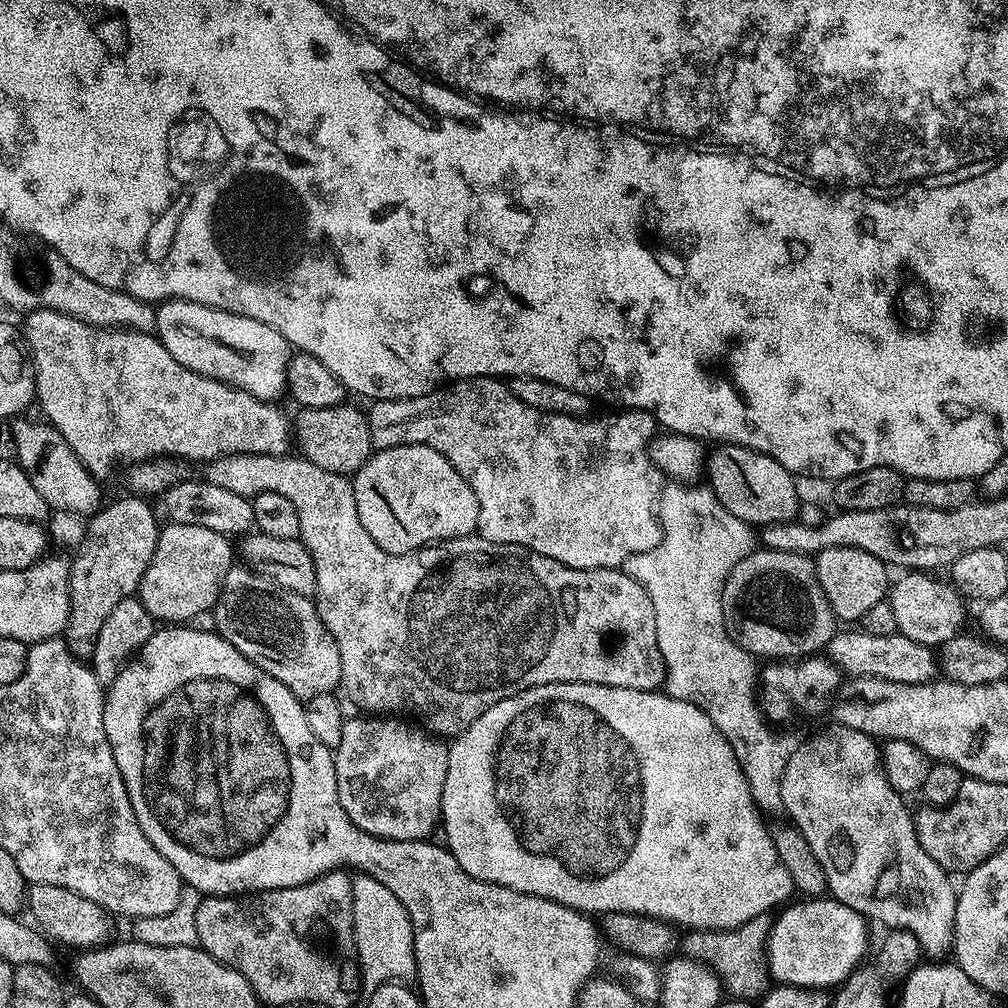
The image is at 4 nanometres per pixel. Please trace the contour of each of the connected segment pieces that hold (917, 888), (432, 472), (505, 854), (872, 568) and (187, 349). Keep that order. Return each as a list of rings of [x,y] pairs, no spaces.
[[[837,723],[835,727],[824,728],[817,736],[812,736],[809,740],[804,740],[801,744],[797,743],[793,747],[790,758],[786,762],[786,770],[782,774],[783,811],[785,813],[788,812],[787,819],[795,824],[796,829],[802,834],[802,838],[806,838],[806,842],[810,842],[810,850],[814,850],[814,858],[818,858],[818,862],[822,862],[822,870],[826,870],[828,892],[831,899],[850,906],[850,910],[859,912],[861,916],[867,918],[869,921],[881,920],[886,926],[885,929],[910,929],[919,938],[921,949],[927,955],[928,952],[932,955],[929,957],[947,957],[944,955],[949,955],[952,952],[957,889],[954,887],[954,884],[952,888],[951,882],[948,881],[951,880],[949,873],[940,868],[938,862],[934,862],[934,858],[930,858],[930,854],[926,854],[926,850],[922,850],[922,846],[918,842],[918,834],[916,833],[916,821],[913,809],[911,807],[908,809],[904,805],[905,797],[898,790],[894,790],[894,786],[890,784],[890,778],[884,772],[881,745],[873,737],[862,734],[862,730],[854,730],[842,723]]]
[[[407,444],[373,451],[372,456],[351,477],[358,518],[382,550],[400,556],[442,540],[471,536],[476,532],[480,507],[474,490],[430,446]]]
[[[601,684],[534,686],[490,706],[490,710],[482,713],[466,731],[448,744],[446,786],[442,786],[440,803],[442,832],[444,828],[444,836],[448,839],[446,847],[466,874],[482,882],[553,900],[585,914],[637,912],[643,916],[656,916],[677,926],[685,924],[688,930],[740,928],[750,922],[750,918],[771,913],[771,908],[779,909],[793,899],[790,870],[782,866],[778,850],[774,850],[769,825],[764,825],[760,816],[763,816],[761,809],[756,807],[746,774],[742,774],[742,766],[738,766],[738,758],[734,758],[730,742],[720,733],[718,726],[710,722],[708,715],[698,710],[698,706],[685,700],[675,700],[660,690],[639,692],[633,688]]]
[[[834,546],[830,550],[822,550],[818,553],[814,563],[816,577],[830,602],[837,621],[863,621],[866,610],[872,609],[877,602],[886,599],[890,591],[889,565],[874,558],[874,554],[866,550],[858,550],[850,546]]]
[[[169,298],[163,301],[155,311],[155,335],[162,342],[162,346],[166,346],[166,350],[170,350],[174,362],[182,362],[182,366],[186,366],[206,378],[214,378],[218,382],[254,394],[254,398],[259,400],[275,401],[280,398],[276,396],[283,397],[285,395],[285,372],[288,369],[290,346],[286,342],[286,338],[282,338],[282,334],[278,334],[278,330],[270,330],[270,326],[266,326],[262,322],[254,322],[254,318],[246,318],[233,312],[218,310],[189,300]]]

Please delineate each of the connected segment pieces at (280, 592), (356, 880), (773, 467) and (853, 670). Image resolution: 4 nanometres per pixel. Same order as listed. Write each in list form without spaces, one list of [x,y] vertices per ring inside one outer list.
[[[233,566],[232,569],[226,574],[226,578],[220,587],[220,597],[216,599],[216,607],[214,609],[216,614],[216,631],[220,633],[223,640],[228,640],[230,646],[234,646],[239,650],[244,657],[250,662],[257,664],[262,670],[266,670],[266,674],[270,674],[274,678],[278,678],[278,682],[282,682],[282,686],[289,688],[292,693],[297,696],[300,701],[307,702],[310,698],[314,698],[323,692],[331,692],[340,683],[340,671],[342,670],[342,662],[338,654],[338,646],[334,642],[334,638],[326,630],[326,626],[322,622],[322,618],[316,612],[316,605],[309,597],[302,594],[294,594],[283,584],[278,584],[274,580],[269,580],[267,576],[261,576],[259,572],[253,570],[251,567]]]
[[[365,874],[352,876],[352,925],[356,939],[356,957],[360,960],[360,978],[365,989],[379,984],[408,982],[415,977],[414,934],[406,906],[378,882]]]
[[[717,443],[713,448],[716,449],[713,452],[711,449],[706,456],[706,484],[718,502],[722,502],[722,506],[734,514],[734,518],[742,518],[753,526],[797,519],[802,497],[796,489],[797,477],[788,472],[786,466],[746,446]]]
[[[844,630],[837,631],[829,642],[827,655],[832,662],[840,669],[841,673],[847,674],[849,677],[859,678],[861,676],[869,676],[870,678],[882,678],[886,682],[906,682],[907,684],[925,684],[931,680],[937,679],[938,672],[936,672],[936,660],[938,664],[938,656],[936,656],[931,647],[926,644],[919,644],[910,638],[901,636],[899,634],[870,634],[863,630],[857,632],[844,632]]]

